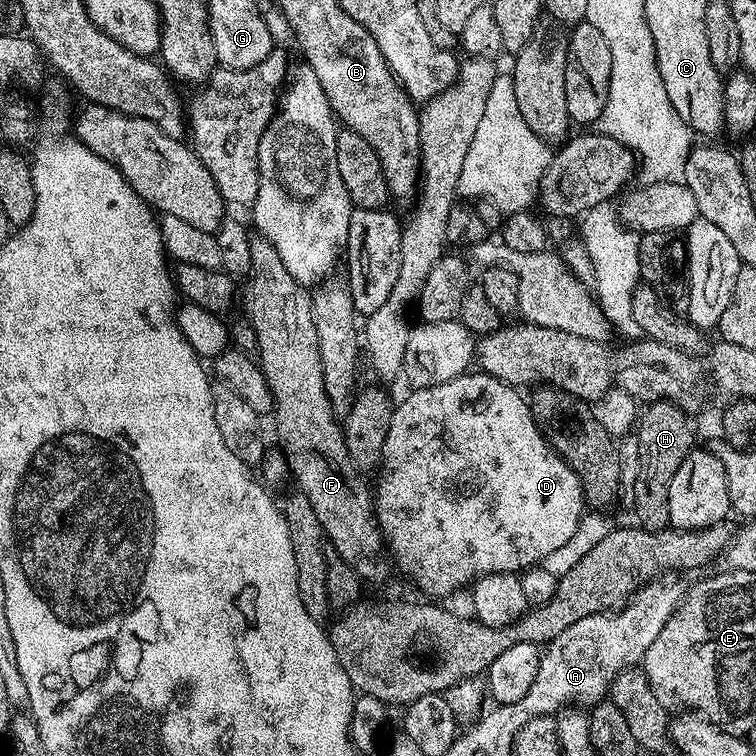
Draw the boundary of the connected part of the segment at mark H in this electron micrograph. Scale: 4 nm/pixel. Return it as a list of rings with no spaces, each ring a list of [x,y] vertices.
[[[667,402],[647,405],[639,417],[634,436],[640,439],[636,448],[640,455],[640,481],[632,488],[632,508],[636,511],[635,523],[647,532],[663,532],[669,527],[670,478],[674,478],[678,466],[682,466],[684,459],[694,450],[695,444],[692,443],[696,436],[692,433],[691,423],[688,413]]]

